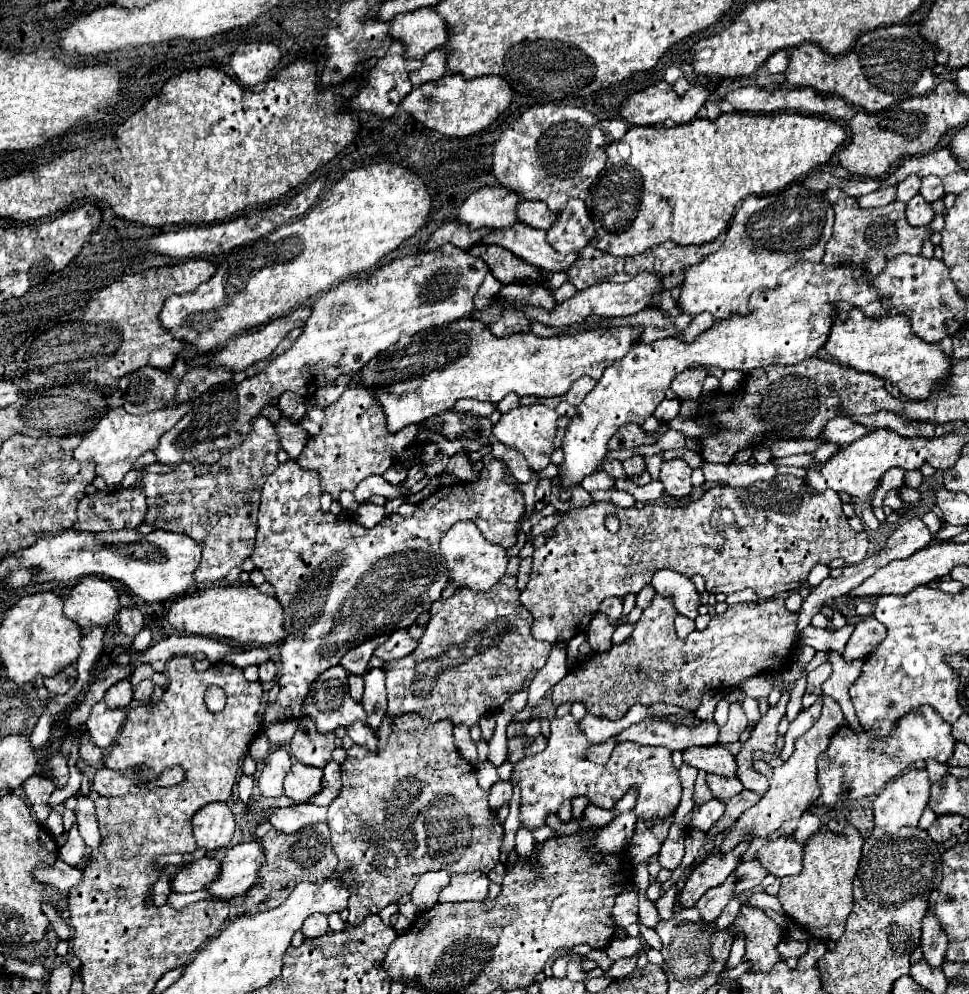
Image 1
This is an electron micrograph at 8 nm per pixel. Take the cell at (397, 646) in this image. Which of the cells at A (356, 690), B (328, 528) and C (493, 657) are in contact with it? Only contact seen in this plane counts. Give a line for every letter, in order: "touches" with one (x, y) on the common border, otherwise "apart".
A: apart
B: touches (397, 630)
C: touches (405, 655)

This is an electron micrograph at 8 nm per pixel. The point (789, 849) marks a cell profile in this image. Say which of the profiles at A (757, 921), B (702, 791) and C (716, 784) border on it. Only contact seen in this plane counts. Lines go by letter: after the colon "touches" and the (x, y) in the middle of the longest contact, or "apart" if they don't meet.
A: apart
B: apart
C: apart

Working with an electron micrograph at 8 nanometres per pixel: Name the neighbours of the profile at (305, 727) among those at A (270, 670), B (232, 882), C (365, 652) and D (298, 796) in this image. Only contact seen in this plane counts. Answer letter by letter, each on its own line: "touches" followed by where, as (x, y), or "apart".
A: apart
B: apart
C: apart
D: touches (307, 765)

